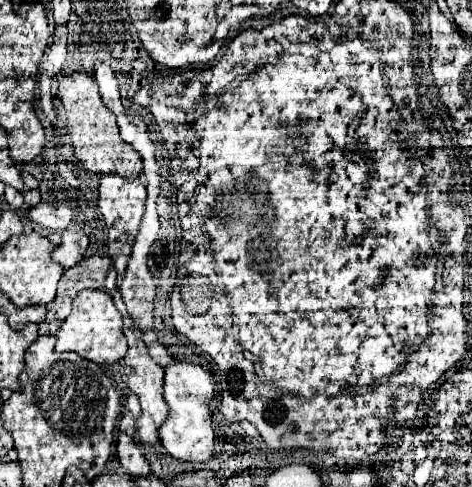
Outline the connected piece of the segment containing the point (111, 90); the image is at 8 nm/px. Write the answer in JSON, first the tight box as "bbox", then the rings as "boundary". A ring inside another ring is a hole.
{"bbox":[93,59,123,111],"boundary":[[[95,59],[95,73],[93,73],[99,89],[101,89],[101,97],[105,101],[105,105],[113,111],[117,105],[123,107],[121,97],[119,97],[119,81],[115,77],[115,73],[111,71],[109,65],[105,65],[105,61]]]}

